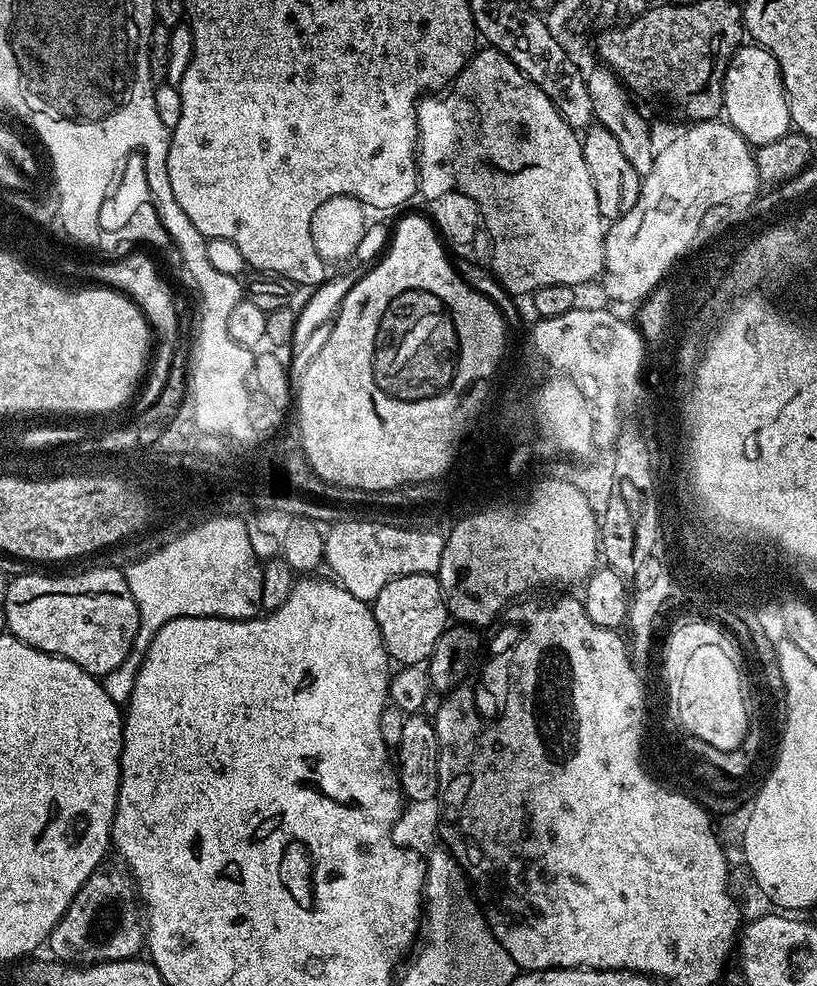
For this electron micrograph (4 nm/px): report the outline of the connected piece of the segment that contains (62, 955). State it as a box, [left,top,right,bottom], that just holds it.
[46,866,146,966]

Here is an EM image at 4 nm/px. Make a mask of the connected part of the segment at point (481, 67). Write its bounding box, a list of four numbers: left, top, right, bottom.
[416,46,606,297]

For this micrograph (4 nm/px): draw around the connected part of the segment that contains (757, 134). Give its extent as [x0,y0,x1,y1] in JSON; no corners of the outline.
[722,42,792,146]

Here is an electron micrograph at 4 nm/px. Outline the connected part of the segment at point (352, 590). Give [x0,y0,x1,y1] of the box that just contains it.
[324,520,445,602]

